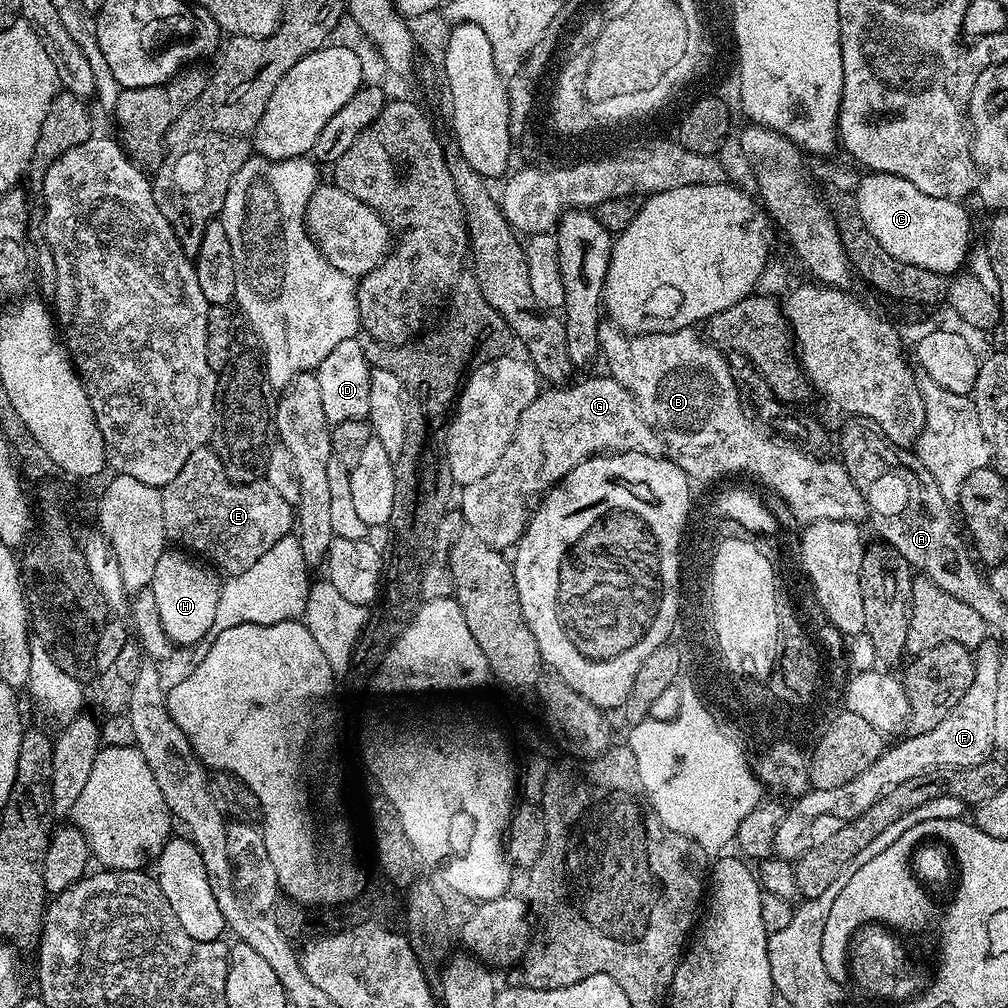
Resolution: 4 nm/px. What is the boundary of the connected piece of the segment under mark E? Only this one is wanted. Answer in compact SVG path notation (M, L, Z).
M211 446L194 450L182 470L178 470L178 478L162 491L165 537L176 543L173 545L211 562L228 576L250 570L274 542L289 535L294 528L294 505L286 502L263 478L249 484L235 484Z

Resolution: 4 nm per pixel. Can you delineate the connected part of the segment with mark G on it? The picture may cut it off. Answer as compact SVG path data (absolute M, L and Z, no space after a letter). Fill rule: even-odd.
M603 375L581 384L569 383L541 391L534 402L522 410L514 438L510 446L506 446L506 454L502 454L498 466L494 466L486 478L463 485L461 492L464 493L460 496L463 523L472 528L486 546L508 550L519 544L540 501L583 460L613 452L662 454L665 442L636 407L632 391L612 375Z

